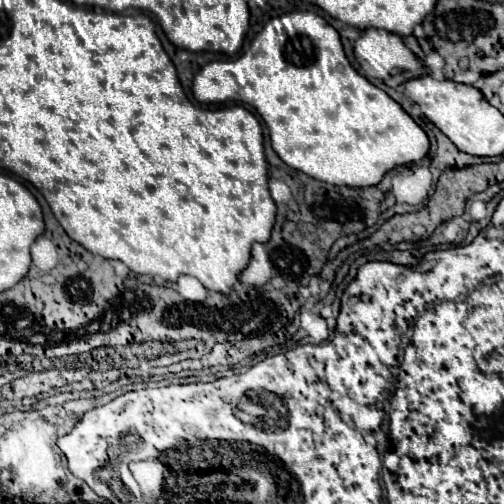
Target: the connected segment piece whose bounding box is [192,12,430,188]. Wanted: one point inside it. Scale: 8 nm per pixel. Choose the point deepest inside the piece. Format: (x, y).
(326, 120)

